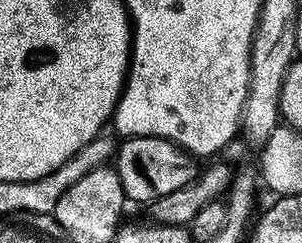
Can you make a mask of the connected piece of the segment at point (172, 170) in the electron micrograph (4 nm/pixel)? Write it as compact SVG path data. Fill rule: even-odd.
M129 138L118 143L113 159L113 169L119 173L124 199L147 198L154 200L174 190L180 190L190 182L196 181L196 159L181 146L168 138ZM123 141L123 142L122 142Z

